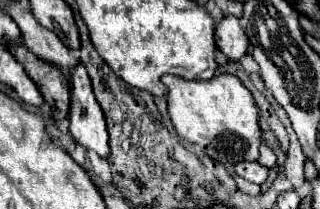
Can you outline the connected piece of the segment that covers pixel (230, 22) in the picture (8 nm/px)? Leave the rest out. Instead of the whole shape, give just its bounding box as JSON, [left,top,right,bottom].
[216,16,250,62]

